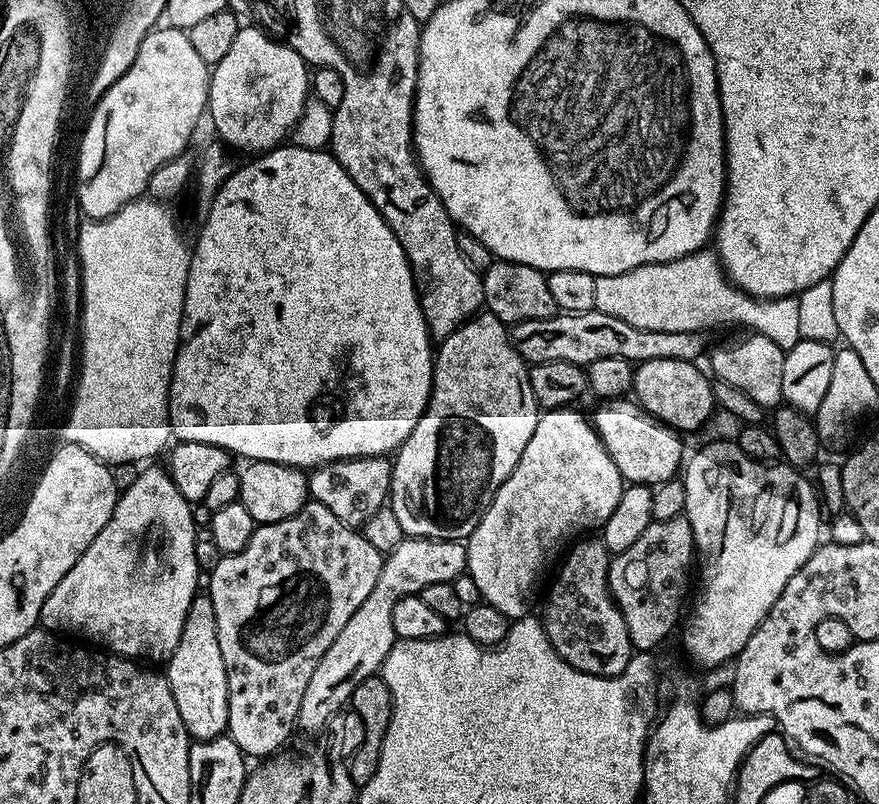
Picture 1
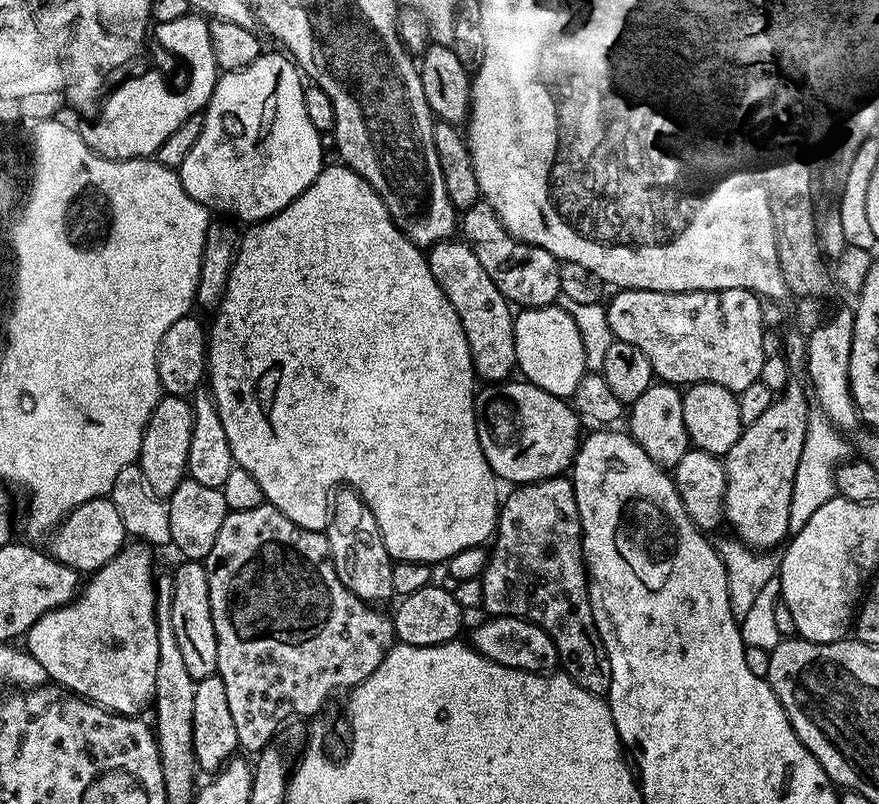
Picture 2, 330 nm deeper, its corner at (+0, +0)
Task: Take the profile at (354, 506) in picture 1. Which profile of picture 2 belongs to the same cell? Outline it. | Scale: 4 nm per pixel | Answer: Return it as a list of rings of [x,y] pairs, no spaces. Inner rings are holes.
[[[344,486],[331,497],[326,535],[328,554],[332,558],[332,565],[336,567],[342,586],[346,586],[348,591],[353,592],[359,600],[380,602],[376,600],[393,599],[392,566],[394,561],[388,555],[374,514],[368,509],[359,492]]]

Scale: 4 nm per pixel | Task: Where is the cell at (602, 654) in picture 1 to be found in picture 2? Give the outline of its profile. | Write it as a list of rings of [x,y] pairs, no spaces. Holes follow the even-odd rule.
[[[561,474],[552,476],[549,480],[536,480],[533,484],[521,484],[513,487],[511,491],[512,493],[510,493],[505,500],[503,497],[502,503],[499,505],[494,539],[491,541],[490,551],[486,556],[484,570],[479,575],[482,586],[482,598],[484,600],[482,605],[483,611],[486,610],[485,613],[487,613],[488,616],[517,616],[523,620],[534,622],[539,628],[546,630],[546,634],[550,634],[550,638],[556,647],[558,664],[562,669],[563,675],[570,677],[574,682],[578,682],[578,686],[582,686],[590,694],[603,697],[610,686],[610,658],[606,654],[604,643],[598,634],[598,626],[594,622],[594,614],[590,610],[588,571],[584,568],[584,547],[580,541],[580,515],[578,514],[578,506],[574,498],[572,481],[567,475]]]

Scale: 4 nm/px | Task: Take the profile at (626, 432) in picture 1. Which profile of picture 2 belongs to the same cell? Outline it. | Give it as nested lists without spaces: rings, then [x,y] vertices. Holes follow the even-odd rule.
[[[509,378],[501,383],[485,383],[476,393],[476,429],[478,430],[478,442],[482,446],[482,454],[486,454],[486,462],[492,467],[492,473],[501,481],[509,480],[509,485],[533,484],[536,480],[549,480],[552,476],[567,473],[571,469],[573,460],[576,459],[576,451],[580,449],[582,439],[582,421],[579,412],[572,407],[565,397],[555,396],[538,386],[529,384],[523,378]]]

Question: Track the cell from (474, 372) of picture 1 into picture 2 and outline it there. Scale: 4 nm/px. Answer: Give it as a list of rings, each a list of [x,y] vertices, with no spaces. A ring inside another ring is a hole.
[[[449,238],[442,243],[433,244],[426,254],[428,265],[435,281],[443,286],[444,293],[462,322],[477,377],[485,383],[501,383],[509,379],[516,368],[514,312],[511,303],[480,265],[471,246],[465,241],[455,240]]]

